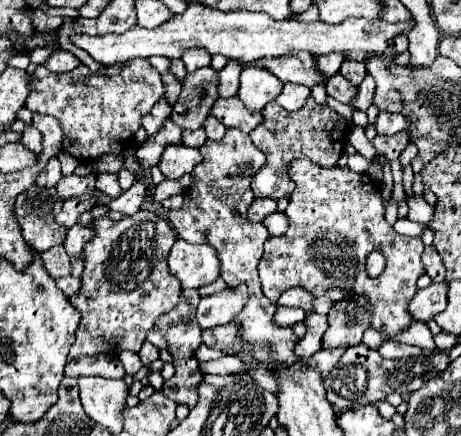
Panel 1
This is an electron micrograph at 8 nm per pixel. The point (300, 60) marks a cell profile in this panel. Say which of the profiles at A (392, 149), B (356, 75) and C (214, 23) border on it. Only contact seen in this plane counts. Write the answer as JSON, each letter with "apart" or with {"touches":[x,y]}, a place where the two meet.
{"A":"apart","B":"apart","C":{"touches":[284,54]}}

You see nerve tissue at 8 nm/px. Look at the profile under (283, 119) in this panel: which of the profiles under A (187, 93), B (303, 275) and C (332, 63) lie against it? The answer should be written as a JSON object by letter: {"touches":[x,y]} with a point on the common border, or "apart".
{"A":"apart","B":{"touches":[305,158]},"C":"apart"}

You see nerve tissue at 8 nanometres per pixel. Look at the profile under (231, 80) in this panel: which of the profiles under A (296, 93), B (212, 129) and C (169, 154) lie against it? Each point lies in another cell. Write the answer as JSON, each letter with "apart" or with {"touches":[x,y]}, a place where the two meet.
{"A":"apart","B":"apart","C":"apart"}

